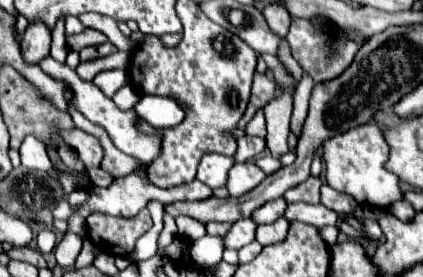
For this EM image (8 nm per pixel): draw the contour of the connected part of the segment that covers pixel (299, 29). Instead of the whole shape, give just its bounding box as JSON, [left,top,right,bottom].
[286,18,358,84]

